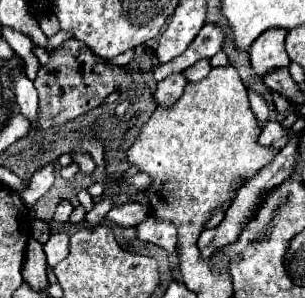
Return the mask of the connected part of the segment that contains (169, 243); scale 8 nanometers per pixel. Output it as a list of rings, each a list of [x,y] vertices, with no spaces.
[[[147,213],[147,217],[135,227],[135,237],[145,243],[153,243],[157,247],[163,247],[171,253],[169,261],[171,265],[177,265],[177,255],[175,255],[175,243],[177,243],[177,229],[171,221],[155,217],[153,213]]]

